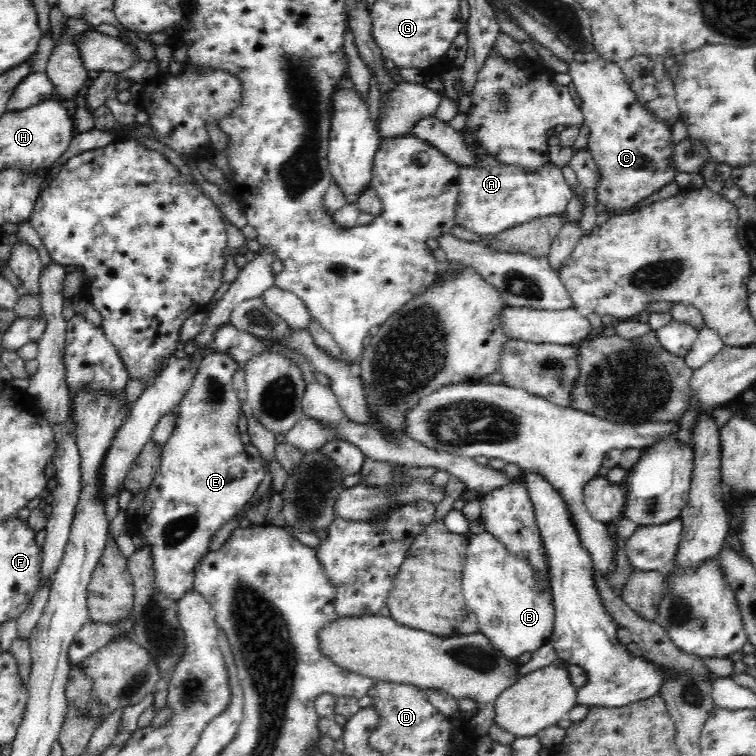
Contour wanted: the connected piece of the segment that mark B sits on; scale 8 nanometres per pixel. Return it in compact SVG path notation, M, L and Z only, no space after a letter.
M489 532L468 536L466 559L461 576L461 587L465 603L477 616L477 629L490 639L495 650L503 657L516 661L520 654L538 650L551 639L554 623L553 595L551 589L542 589L534 577L533 566L515 558L502 542Z

